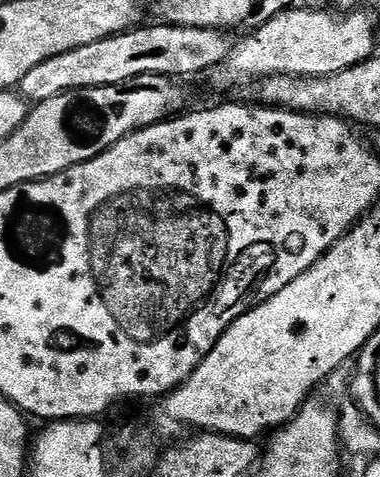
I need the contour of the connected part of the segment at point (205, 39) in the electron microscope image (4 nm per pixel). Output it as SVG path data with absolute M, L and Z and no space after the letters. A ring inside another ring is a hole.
M159 22L144 27L137 26L118 36L90 42L90 46L78 46L78 50L58 54L42 62L42 66L34 66L34 70L20 80L20 95L29 102L39 102L79 88L125 84L139 76L196 76L221 64L233 46L233 41L227 40L219 28L173 28Z

